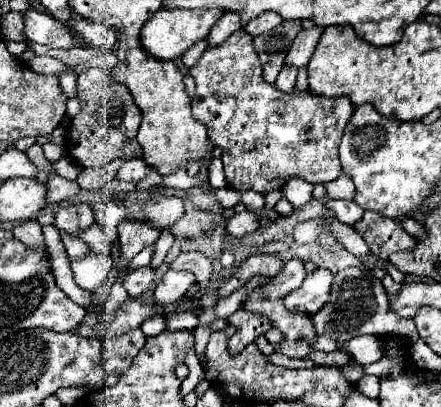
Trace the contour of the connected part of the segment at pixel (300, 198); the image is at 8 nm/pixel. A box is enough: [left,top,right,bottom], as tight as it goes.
[281,179,313,207]

